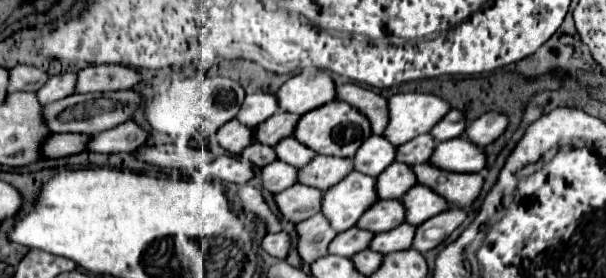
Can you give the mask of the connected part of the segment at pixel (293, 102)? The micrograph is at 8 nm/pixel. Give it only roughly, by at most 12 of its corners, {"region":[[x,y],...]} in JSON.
{"region":[[306,68],[276,96],[306,114],[336,100],[330,70]]}

